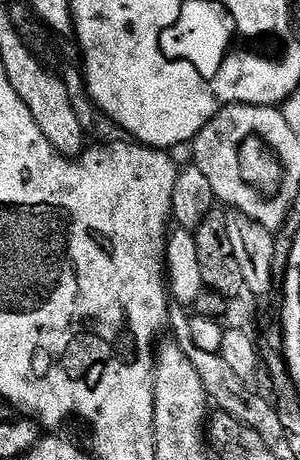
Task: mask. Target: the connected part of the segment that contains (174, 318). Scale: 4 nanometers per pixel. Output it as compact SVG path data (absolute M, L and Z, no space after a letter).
M171 308L169 310L168 329L174 332L171 334L173 340L177 341L180 351L184 351L184 355L188 355L188 363L192 363L196 375L200 375L200 383L204 387L207 398L213 404L215 401L218 404L217 408L221 412L232 415L237 421L250 427L252 431L263 435L271 435L270 433L281 434L280 415L274 410L273 404L267 398L265 401L262 397L246 397L247 386L228 368L228 363L224 363L221 352L216 354L205 352L196 345L194 339L192 339L191 318L186 313L185 308Z

